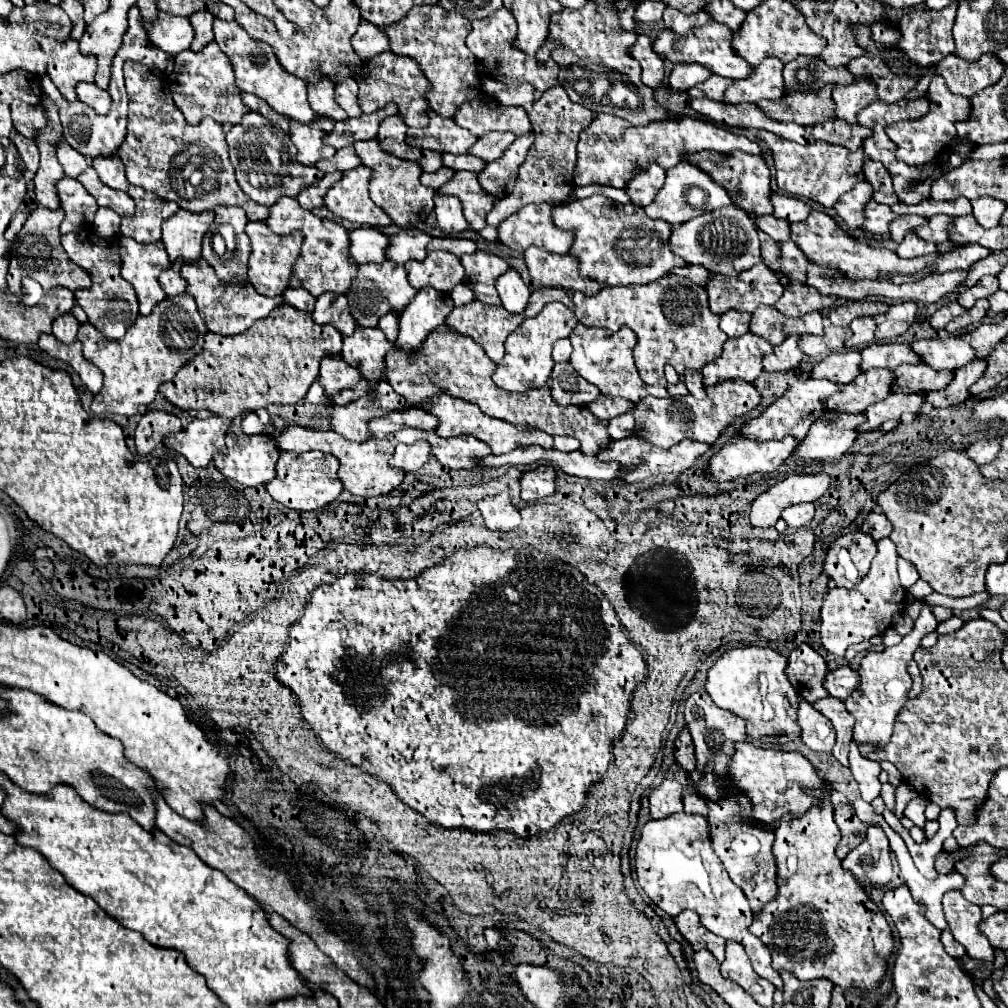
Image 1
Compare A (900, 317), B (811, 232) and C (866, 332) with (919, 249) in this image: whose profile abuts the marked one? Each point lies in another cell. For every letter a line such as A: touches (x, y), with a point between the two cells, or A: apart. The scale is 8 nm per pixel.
A: apart
B: touches (915, 257)
C: apart

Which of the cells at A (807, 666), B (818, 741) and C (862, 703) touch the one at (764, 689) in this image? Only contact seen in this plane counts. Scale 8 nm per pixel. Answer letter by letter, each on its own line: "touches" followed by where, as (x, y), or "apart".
A: touches (790, 680)
B: touches (796, 717)
C: apart

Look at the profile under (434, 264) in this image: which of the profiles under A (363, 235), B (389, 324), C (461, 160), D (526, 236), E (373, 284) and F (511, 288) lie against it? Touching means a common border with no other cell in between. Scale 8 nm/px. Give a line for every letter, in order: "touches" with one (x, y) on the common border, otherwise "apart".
A: apart
B: apart
C: apart
D: apart
E: touches (407, 279)
F: apart

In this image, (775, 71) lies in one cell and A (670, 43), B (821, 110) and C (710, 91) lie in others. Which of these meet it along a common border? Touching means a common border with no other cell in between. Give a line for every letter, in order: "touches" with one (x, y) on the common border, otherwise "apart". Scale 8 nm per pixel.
A: touches (745, 77)
B: touches (771, 99)
C: touches (726, 90)

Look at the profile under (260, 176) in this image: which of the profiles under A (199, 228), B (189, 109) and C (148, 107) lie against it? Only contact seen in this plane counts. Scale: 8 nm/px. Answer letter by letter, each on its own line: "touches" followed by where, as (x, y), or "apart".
A: apart
B: touches (241, 119)
C: touches (236, 178)

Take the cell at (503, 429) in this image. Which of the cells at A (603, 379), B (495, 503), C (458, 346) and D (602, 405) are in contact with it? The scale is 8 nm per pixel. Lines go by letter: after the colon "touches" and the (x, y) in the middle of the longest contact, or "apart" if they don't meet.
A: apart
B: apart
C: touches (497, 417)
D: apart

